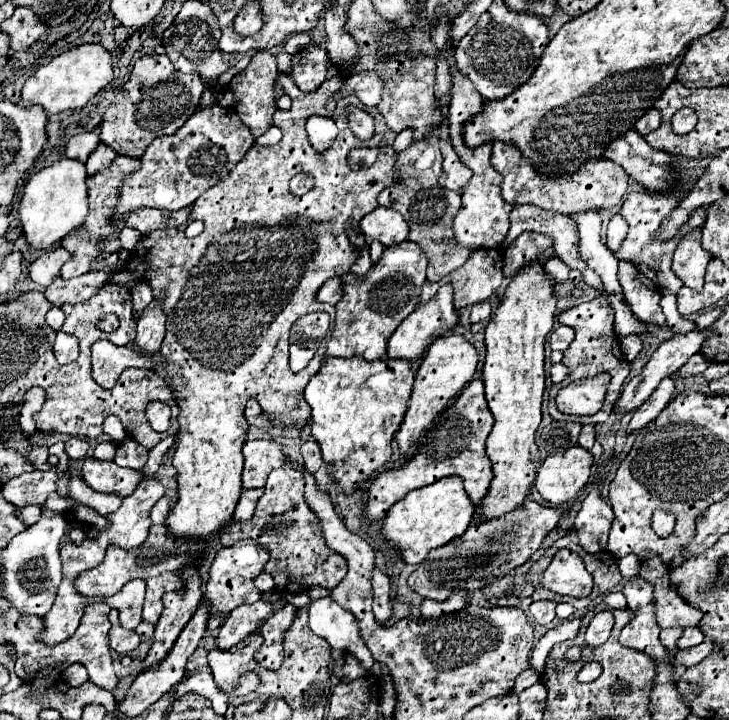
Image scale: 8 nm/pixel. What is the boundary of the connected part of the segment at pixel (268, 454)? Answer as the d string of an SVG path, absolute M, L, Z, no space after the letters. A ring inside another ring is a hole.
M247 441L243 445L243 455L243 489L265 487L267 475L287 461L283 447L275 441Z

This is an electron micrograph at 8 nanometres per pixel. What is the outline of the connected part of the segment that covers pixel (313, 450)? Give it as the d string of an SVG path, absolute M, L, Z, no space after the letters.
M307 441L301 445L301 453L303 453L303 459L305 459L305 469L309 473L315 473L321 465L323 465L323 459L321 459L321 451L319 451L319 445L315 441Z

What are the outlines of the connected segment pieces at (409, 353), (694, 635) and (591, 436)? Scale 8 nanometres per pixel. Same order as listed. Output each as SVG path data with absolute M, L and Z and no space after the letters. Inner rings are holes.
M443 285L435 297L423 305L419 305L397 329L395 333L391 335L389 339L389 347L387 347L387 357L391 359L407 359L411 363L411 367L417 363L417 359L423 355L423 351L427 349L429 345L429 337L433 335L445 335L449 331L455 329L459 317L457 317L457 311L453 307L453 287L451 285Z
M685 627L685 633L683 637L679 639L679 649L689 649L689 647L695 647L703 641L703 633L699 627Z
M583 425L581 427L581 435L579 435L579 445L589 451L593 447L593 443L595 443L595 429L593 429L593 425Z

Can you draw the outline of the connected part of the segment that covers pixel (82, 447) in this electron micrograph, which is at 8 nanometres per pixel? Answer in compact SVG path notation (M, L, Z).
M69 437L65 441L65 453L69 455L69 459L81 459L81 457L85 457L87 449L89 449L89 445L81 437Z

